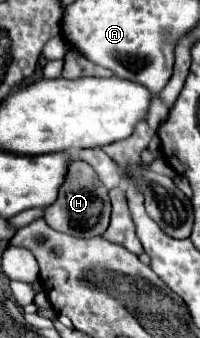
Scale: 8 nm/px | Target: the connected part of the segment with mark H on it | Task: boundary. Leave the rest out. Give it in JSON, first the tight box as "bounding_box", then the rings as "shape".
{"bounding_box":[44,160,110,238],"shape":[[[70,160],[68,164],[68,172],[66,172],[66,180],[60,186],[58,192],[58,200],[50,206],[44,208],[44,220],[50,228],[58,230],[58,232],[68,232],[74,234],[78,238],[92,238],[92,236],[100,236],[108,222],[110,222],[110,198],[108,198],[108,190],[104,184],[94,184],[98,178],[98,174],[94,172],[94,168],[90,164],[86,164],[84,160]]]}

